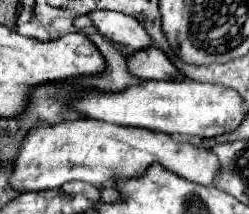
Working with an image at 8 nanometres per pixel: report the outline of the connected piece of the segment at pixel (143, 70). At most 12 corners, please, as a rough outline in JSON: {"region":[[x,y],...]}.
{"region":[[156,48],[128,56],[128,72],[140,80],[184,76]]}

